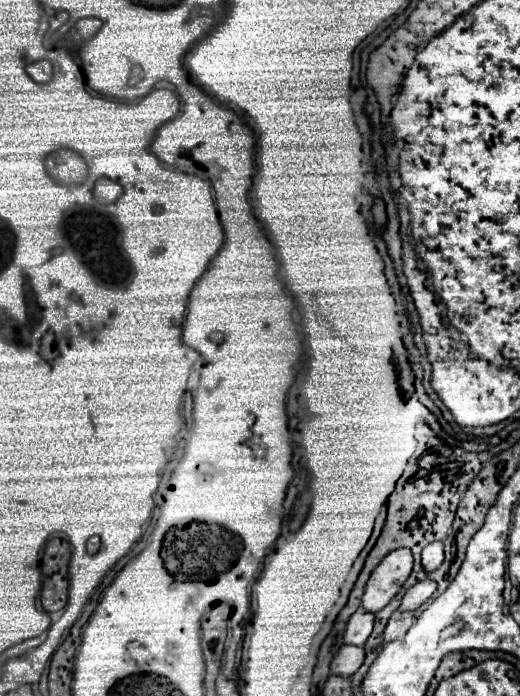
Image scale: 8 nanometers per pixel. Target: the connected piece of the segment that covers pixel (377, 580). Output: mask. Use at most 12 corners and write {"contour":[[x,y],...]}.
{"contour":[[408,548],[390,552],[372,572],[362,608],[380,612],[412,572]]}

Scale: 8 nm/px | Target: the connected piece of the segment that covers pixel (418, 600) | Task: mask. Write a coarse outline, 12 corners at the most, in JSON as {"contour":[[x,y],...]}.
{"contour":[[434,580],[418,582],[404,594],[400,612],[418,610],[434,592]]}

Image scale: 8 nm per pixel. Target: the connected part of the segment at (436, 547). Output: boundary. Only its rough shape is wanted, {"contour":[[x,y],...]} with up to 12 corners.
{"contour":[[444,544],[422,550],[422,566],[434,572],[444,562]]}

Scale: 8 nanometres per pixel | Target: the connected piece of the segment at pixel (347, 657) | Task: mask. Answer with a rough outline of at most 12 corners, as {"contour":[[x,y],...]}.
{"contour":[[344,644],[332,658],[330,674],[352,676],[364,650]]}

